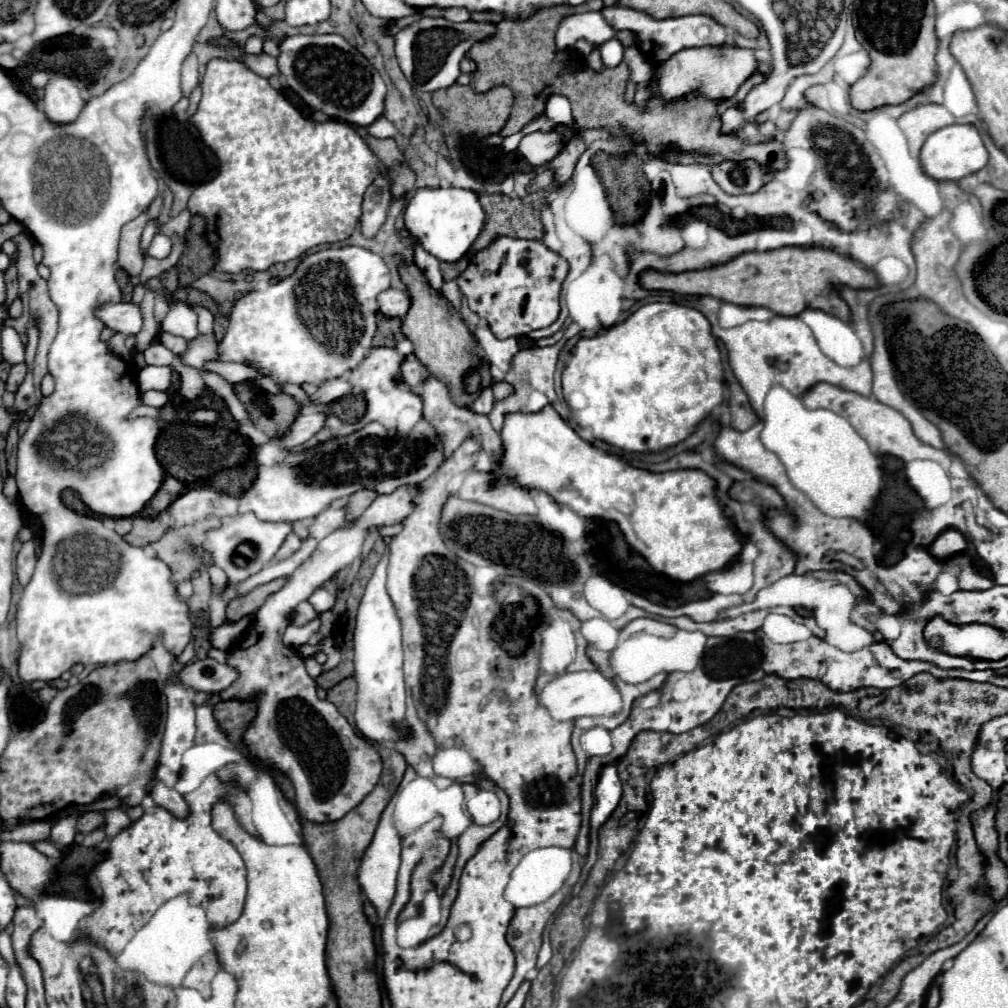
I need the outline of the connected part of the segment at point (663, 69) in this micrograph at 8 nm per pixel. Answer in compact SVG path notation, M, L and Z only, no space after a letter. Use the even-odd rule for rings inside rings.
M688 48L674 54L670 60L658 66L658 90L664 100L684 98L690 90L698 90L702 96L718 102L722 98L732 98L742 82L746 82L756 70L754 50L744 48Z

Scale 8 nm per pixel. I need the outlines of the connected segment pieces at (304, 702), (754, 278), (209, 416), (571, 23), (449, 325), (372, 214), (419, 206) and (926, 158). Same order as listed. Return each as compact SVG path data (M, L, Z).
M404 486L404 488L398 488L396 492L392 492L388 496L378 496L368 506L368 510L358 520L352 522L352 526L340 528L340 530L328 534L318 544L314 554L300 568L296 568L296 572L288 578L284 588L274 592L272 596L268 596L268 600L254 614L250 630L244 634L242 642L238 642L236 650L230 650L228 656L226 656L226 664L236 668L236 672L240 672L240 676L238 676L236 684L232 684L224 692L220 692L220 698L222 700L242 700L242 702L256 700L258 714L248 724L242 740L244 740L244 744L248 746L248 750L250 750L250 754L254 758L262 760L270 768L280 770L282 774L286 774L292 780L294 790L296 790L298 816L304 818L304 820L310 820L310 822L320 822L322 824L322 822L340 820L346 812L350 812L356 804L360 804L360 800L376 786L376 782L380 778L380 772L382 772L382 760L380 760L380 754L376 752L376 748L354 732L354 728L348 724L348 720L338 712L338 708L332 702L318 700L318 696L316 696L316 682L308 676L306 664L304 664L302 656L294 648L288 648L282 642L282 634L284 634L286 626L292 622L294 608L300 602L308 600L310 594L316 588L324 586L326 580L334 572L338 572L342 568L348 568L360 556L362 544L364 544L366 536L372 530L382 528L382 526L398 524L404 516L408 516L414 510L414 504L412 504L414 492L416 492L416 488Z
M784 246L766 252L744 252L726 264L710 266L704 270L688 272L656 272L644 270L638 282L646 290L670 290L676 294L694 296L714 296L718 300L728 300L740 306L764 306L774 314L796 316L806 308L818 308L840 320L848 322L850 308L834 290L836 284L846 284L852 288L876 288L876 276L864 270L860 264L832 252L826 248L798 248Z
M202 408L202 410L192 412L192 416L188 420L194 420L194 422L216 422L216 418L218 418L218 412Z
M582 12L566 16L556 30L556 50L570 48L576 40L584 38L592 44L602 44L614 38L614 28L602 18L600 12Z
M402 260L398 264L398 270L400 270L402 282L406 284L408 296L412 300L412 304L402 320L404 336L414 344L414 354L428 368L428 372L434 374L436 378L440 378L448 386L450 398L454 400L454 404L468 408L476 400L478 394L464 392L462 376L466 372L470 372L470 368L478 368L478 364L480 364L478 352L474 348L472 332L464 324L460 312L456 312L454 306L428 284L426 276L412 260Z
M378 176L366 190L362 202L362 216L360 216L360 232L366 238L374 238L380 226L386 220L388 206L392 202L390 182L384 176Z
M418 188L406 204L404 224L412 236L416 236L422 248L438 260L456 262L460 260L484 224L484 210L478 196L464 188Z
M952 124L952 126L940 128L928 136L928 140L922 146L920 160L922 160L928 176L932 176L936 180L960 180L960 178L974 174L986 166L988 150L984 148L984 142L980 138L980 132L976 130L976 126Z

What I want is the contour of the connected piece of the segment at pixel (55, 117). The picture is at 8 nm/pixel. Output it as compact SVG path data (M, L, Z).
M52 74L44 92L46 94L42 100L42 112L54 124L70 124L72 120L76 120L86 104L78 84L68 76Z

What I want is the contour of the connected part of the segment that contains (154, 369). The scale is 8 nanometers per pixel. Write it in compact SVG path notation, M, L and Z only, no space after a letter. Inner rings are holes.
M146 366L138 374L138 388L142 392L146 390L166 392L170 388L170 376L172 376L170 366Z

